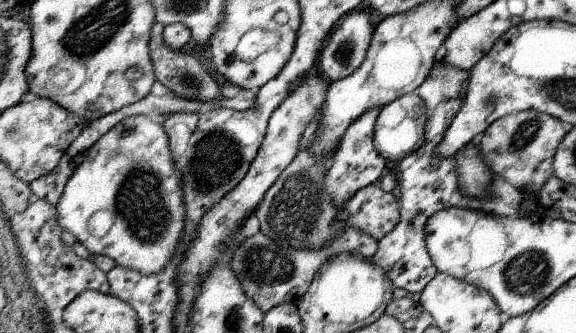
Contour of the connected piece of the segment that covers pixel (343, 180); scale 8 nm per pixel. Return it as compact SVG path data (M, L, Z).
M373 107L369 111L365 111L341 137L339 147L333 153L331 159L331 167L323 177L323 193L333 197L333 203L337 207L341 207L347 199L351 199L359 189L369 187L373 183L377 183L383 175L385 175L385 159L379 155L375 143L373 143L373 135L375 135L375 123L379 117L381 109Z

